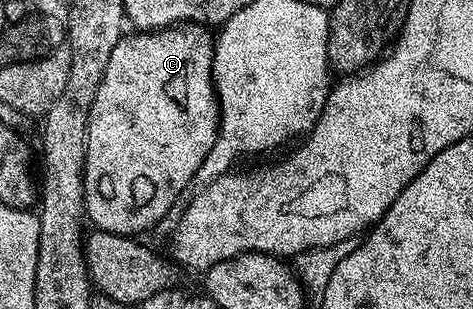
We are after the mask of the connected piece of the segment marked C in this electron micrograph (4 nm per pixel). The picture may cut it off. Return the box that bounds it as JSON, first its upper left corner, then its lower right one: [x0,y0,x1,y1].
[83,23,219,237]

